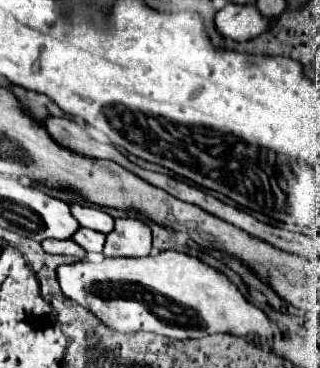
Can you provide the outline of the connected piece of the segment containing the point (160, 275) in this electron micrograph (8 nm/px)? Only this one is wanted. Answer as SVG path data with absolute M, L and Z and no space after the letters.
M176 249L150 253L140 259L104 257L98 263L78 261L70 265L60 265L56 269L56 275L58 275L60 289L68 299L92 311L92 315L96 315L96 319L100 319L106 327L112 327L112 331L120 331L126 335L144 331L144 333L156 333L174 339L200 339L212 333L230 333L230 335L244 337L250 343L258 343L258 339L276 337L284 333L284 329L272 325L258 307L250 305L242 297L238 287L222 271L210 267L198 257L192 257Z

